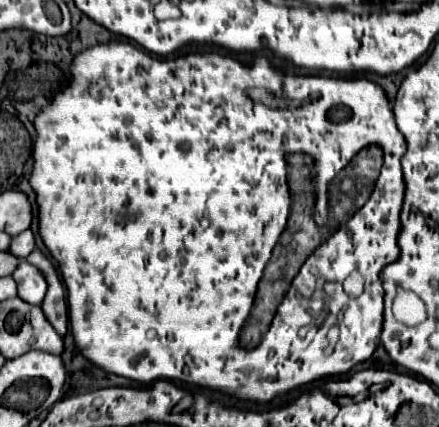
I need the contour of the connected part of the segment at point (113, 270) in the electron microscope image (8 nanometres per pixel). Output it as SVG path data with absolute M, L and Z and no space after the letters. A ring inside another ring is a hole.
M114 41L114 43L106 43L106 45L96 45L96 47L90 47L90 49L86 49L86 51L80 51L80 53L78 53L78 55L76 55L76 57L74 57L74 63L72 63L72 67L70 67L70 83L68 83L68 87L66 87L66 89L64 89L64 91L60 91L60 93L58 93L58 95L56 95L56 97L54 97L54 101L52 101L52 103L50 103L50 105L46 105L46 107L42 107L42 111L40 111L40 113L38 113L38 115L36 115L36 121L34 121L34 125L36 125L36 133L38 133L38 137L36 137L36 143L34 143L34 171L32 171L32 177L30 177L30 185L32 185L32 189L34 189L34 191L36 191L36 195L38 195L38 197L36 197L36 201L38 201L38 209L40 209L40 235L42 235L42 241L44 241L44 245L46 245L46 247L48 247L48 249L50 249L50 253L52 253L52 257L54 257L54 259L56 259L56 261L58 261L58 263L60 263L60 273L62 273L62 277L64 277L64 283L66 283L66 289L68 289L68 307L70 307L70 325L72 325L72 335L74 335L74 341L76 341L76 345L78 345L78 349L80 349L80 351L82 351L82 355L84 355L84 357L86 357L86 359L90 359L90 361L92 361L92 363L94 363L94 365L98 365L98 367L100 367L100 369L104 369L104 371L108 371L108 373L114 373L114 375L122 375L122 377L128 377L128 379L136 379L136 381L140 381L140 383L144 383L144 385L148 385L148 383L152 383L152 381L156 381L156 379L170 379L170 381L186 381L186 383L192 383L192 385L200 385L200 387L210 387L210 389L220 389L220 391L224 391L224 393L230 393L230 395L236 395L236 397L238 397L238 399L250 399L250 401L258 401L258 403L268 403L268 401L272 401L272 399L274 399L274 397L276 397L276 395L284 395L284 393L288 393L288 391L290 391L290 389L294 389L294 387L300 387L300 385L304 385L304 383L310 383L310 381L314 381L314 379L324 379L324 377L332 377L332 375L342 375L342 373L346 373L346 371L350 371L350 369L352 369L352 367L354 367L354 365L356 365L356 363L360 363L360 361L366 361L366 359L368 359L368 357L370 357L370 355L372 355L372 353L374 353L374 347L376 347L376 345L374 345L374 339L378 339L378 335L380 335L380 327L382 327L382 311L384 311L384 303L382 303L382 295L384 295L384 291L382 291L382 281L380 281L380 271L382 271L382 269L384 269L384 267L386 267L386 265L388 265L388 263L392 263L392 261L396 261L396 259L398 259L398 253L400 253L400 251L398 251L398 245L396 245L396 235L398 235L398 231L400 231L400 221L398 221L398 215L400 215L400 207L402 207L402 197L404 197L404 179L402 179L402 169L400 169L400 157L402 157L402 155L404 155L404 151L406 151L406 141L404 141L404 137L402 137L402 133L400 133L400 131L398 131L398 129L396 129L396 125L394 125L394 117L392 117L392 111L390 111L390 105L388 105L388 101L386 101L386 97L384 97L384 91L382 91L382 89L380 89L380 87L376 87L376 85L374 85L374 83L370 83L370 81L366 81L366 79L352 79L352 81L348 81L348 79L334 79L334 77L294 77L294 75L284 75L284 73L282 73L282 71L278 71L278 69L274 69L274 67L272 67L272 65L270 65L270 61L268 61L268 59L266 59L266 57L258 57L258 59L254 59L254 61L252 61L252 65L244 65L244 63L242 63L242 61L238 61L238 59L232 59L232 57L222 57L222 55L218 55L218 53L200 53L200 55L192 55L192 53L190 53L190 55L182 55L182 57L176 57L176 59L162 59L162 57L150 57L150 55L148 55L148 53L144 53L144 51L142 51L142 49L138 49L138 47L134 47L134 45L132 45L132 43L122 43L122 41ZM254 89L266 89L266 91L270 91L270 93L274 93L274 95L278 95L278 97L282 97L282 101L256 101L256 103L254 103L254 101L252 101L252 99L250 99L250 97L252 97L252 91L254 91ZM368 145L378 145L378 147L380 147L380 149L382 149L382 151L384 151L384 153L386 153L386 155L384 155L384 165L382 165L382 169L381 169L381 171L380 171L380 175L379 175L379 177L378 177L378 179L377 179L377 180L376 180L376 183L375 183L375 185L374 185L374 189L372 189L372 195L370 195L370 199L368 199L368 203L366 203L366 207L362 207L362 209L360 209L360 211L358 211L358 213L356 213L356 215L354 215L354 217L352 217L352 219L350 219L350 221L348 221L348 223L346 223L346 225L348 225L348 227L342 227L342 229L338 229L338 231L336 231L336 233L334 233L334 235L332 235L332 237L330 237L330 239L328 239L328 241L324 241L324 243L322 243L322 245L320 245L320 247L318 247L318 249L316 249L316 251L314 251L314 253L312 253L312 255L310 255L310 257L308 257L308 259L306 259L306 261L304 261L304 265L302 265L302 269L300 269L300 273L298 273L298 275L296 275L296 277L294 277L294 281L292 281L292 282L291 282L291 284L290 284L290 289L288 289L288 291L286 291L286 295L284 295L284 299L282 299L282 303L280 303L280 305L278 305L278 311L276 311L276 315L274 315L274 319L272 319L272 323L270 323L270 327L268 327L268 333L266 333L266 335L264 335L264 339L260 339L260 343L258 343L258 345L256 345L256 347L252 347L252 349L248 349L248 347L244 347L244 345L242 345L242 343L240 343L240 331L242 331L242 327L244 327L244 323L246 323L246 319L248 319L248 315L250 315L250 309L252 309L252 301L254 301L254 295L256 295L256 287L258 287L258 281L260 281L260 277L262 277L262 271L264 271L264 267L266 267L266 263L268 263L268 259L270 259L270 253L272 253L272 249L274 249L274 245L276 245L276 243L278 243L278 239L280 239L280 235L282 235L282 231L284 231L284 229L286 229L286 219L288 219L288 215L290 215L290 209L292 209L292 195L290 195L290 189L288 189L288 185L286 185L286 169L288 169L288 163L286 163L286 155L288 155L288 153L302 153L302 155L308 155L308 157L312 157L312 159L314 159L314 187L316 187L316 189L318 189L318 223L322 223L322 221L324 221L324 219L326 219L326 215L328 215L328 207L326 207L326 203L322 203L322 193L326 193L326 189L328 189L328 183L330 183L330 179L332 179L332 177L334 177L334 175L336 175L336 173L338 173L338 171L340 171L340 169L344 169L344 167L346 167L346 165L348 165L348 161L350 161L350 159L352 159L352 157L354 157L354 155L356 155L356 153L358 153L358 151L360 151L360 149L364 149L364 147L368 147ZM312 259L314 259L314 263L316 263L316 261L318 261L318 263L320 263L320 267L316 267L316 265L314 265L314 263L312 263ZM352 271L358 271L358 273L360 273L360 275L362 275L362 277L364 277L364 293L362 293L362 295L360 295L360 297L356 297L356 299L348 299L348 303L346 303L346 307L344 307L344 311L342 311L342 319L340 319L340 321L338 321L338 329L340 329L340 335L338 335L338 343L336 343L336 345L334 345L334 349L332 349L332 351L330 351L330 353L328 353L328 355L326 355L326 353L322 353L322 355L318 355L318 357L316 357L316 355L314 355L314 341L312 341L312 333L310 333L310 331L307 331L307 330L308 330L308 329L309 329L309 325L310 325L310 321L308 321L308 325L302 325L302 311L304 311L304 308L305 308L305 309L306 309L306 305L305 305L305 307L304 307L304 304L303 304L303 303L304 303L304 302L306 302L306 301L302 301L302 299L304 299L304 297L302 297L302 289L306 289L306 287L308 287L308 289L312 289L312 292L313 292L313 291L315 291L315 290L316 290L316 287L317 287L317 286L316 286L316 285L324 285L324 290L325 290L325 293L326 293L326 294L329 294L329 295L331 295L331 297L332 297L332 298L335 298L335 297L336 297L336 296L339 296L339 295L342 295L342 294L343 294L343 285L342 285L342 284L343 284L343 281L344 281L344 279L346 279L346 277L348 277L348 275L350 275L350 273L352 273Z

